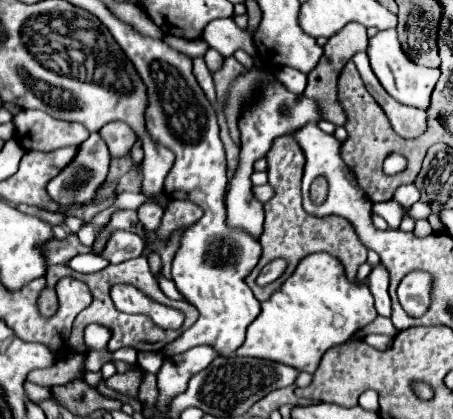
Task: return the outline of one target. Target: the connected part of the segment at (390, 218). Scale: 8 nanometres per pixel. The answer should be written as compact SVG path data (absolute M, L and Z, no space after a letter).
M390 200L390 202L382 202L382 204L374 204L374 212L378 216L382 216L390 228L396 230L404 218L405 210L400 204L396 204L396 200Z

